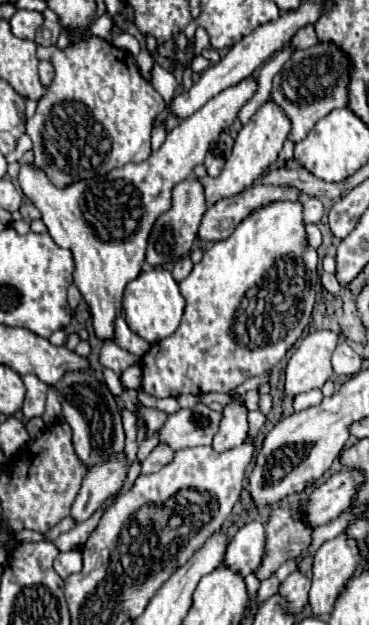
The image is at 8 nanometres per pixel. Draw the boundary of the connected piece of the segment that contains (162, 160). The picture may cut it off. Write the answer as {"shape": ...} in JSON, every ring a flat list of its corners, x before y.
{"shape":[[250,76,226,88,208,100,198,112,184,118,172,132,168,132,158,152,138,164,126,164,108,172,106,176,82,180,66,188,54,188,44,172,24,164,18,174,22,192,40,210,52,240,68,248,74,258,74,284,90,306,96,336,112,340,114,320,120,308,124,288,142,272,148,234,154,220,170,208,170,192,178,180,192,176,196,164,204,162,210,142,226,132,236,120,240,108,256,94,258,82]]}

